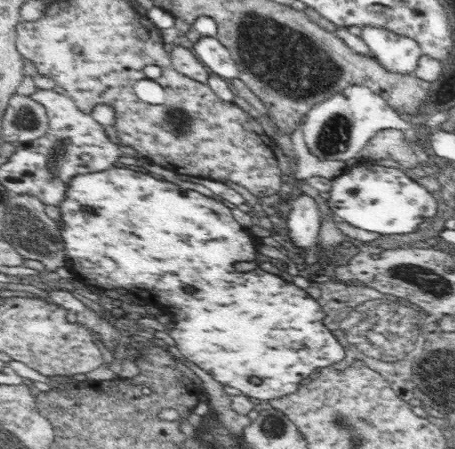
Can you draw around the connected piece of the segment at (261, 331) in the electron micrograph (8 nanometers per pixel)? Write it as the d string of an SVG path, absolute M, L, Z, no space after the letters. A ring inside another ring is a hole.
M112 167L108 170L94 171L93 173L84 173L77 175L68 183L64 200L60 203L60 222L54 226L59 237L63 238L63 246L65 247L65 255L67 268L73 273L74 277L85 283L89 287L102 291L113 293L113 289L127 289L131 293L135 293L133 297L141 302L143 299L151 299L157 305L163 305L171 311L171 317L175 317L173 321L177 323L177 329L169 332L171 337L177 342L177 347L181 354L189 360L189 363L197 365L197 367L209 373L213 379L217 380L223 386L237 388L243 396L250 399L258 399L271 401L271 399L281 399L285 395L293 395L297 393L297 389L304 382L309 380L311 373L321 370L325 367L333 366L345 359L347 353L341 343L333 336L329 329L325 328L324 318L325 312L321 308L321 304L313 299L306 290L300 289L292 281L283 281L279 275L267 273L263 269L255 269L253 273L239 273L235 271L235 263L237 261L251 261L255 257L254 237L247 229L243 229L231 215L231 209L225 207L221 201L205 197L193 189L181 189L175 183L169 183L165 179L156 179L152 174L145 174L129 168ZM185 287L193 287L193 293L187 293ZM201 325L211 325L211 329L207 331L197 331Z

